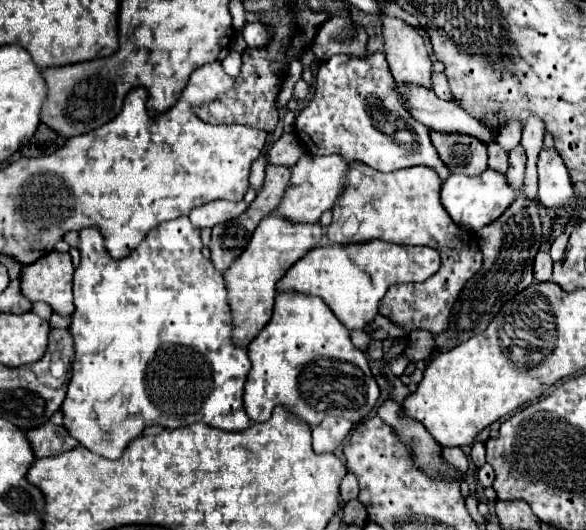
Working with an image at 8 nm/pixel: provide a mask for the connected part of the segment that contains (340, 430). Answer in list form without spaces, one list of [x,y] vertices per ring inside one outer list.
[[[325,416],[325,420],[313,428],[313,450],[317,454],[333,452],[351,432],[353,424],[345,418]]]

